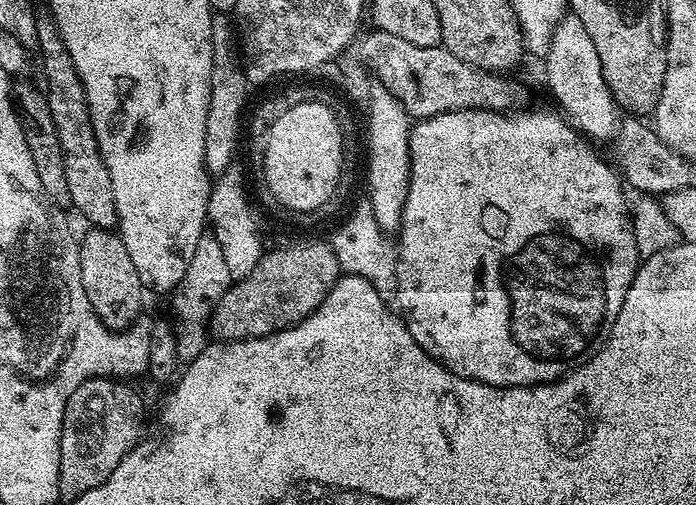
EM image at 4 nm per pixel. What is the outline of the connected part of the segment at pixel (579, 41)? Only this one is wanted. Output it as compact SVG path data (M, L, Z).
M565 14L558 22L550 38L548 52L542 57L544 76L548 79L548 88L554 99L560 103L559 111L581 133L605 141L611 141L618 127L618 105L612 97L612 91L606 86L602 74L602 62L598 62L598 50L582 26L582 18Z

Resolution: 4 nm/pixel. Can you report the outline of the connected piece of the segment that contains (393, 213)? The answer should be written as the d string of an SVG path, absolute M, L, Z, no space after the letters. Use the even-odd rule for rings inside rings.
M383 86L372 89L368 117L368 192L366 199L373 207L374 220L384 233L392 234L402 222L402 210L406 206L406 194L410 184L410 150L408 133L410 117L399 100Z

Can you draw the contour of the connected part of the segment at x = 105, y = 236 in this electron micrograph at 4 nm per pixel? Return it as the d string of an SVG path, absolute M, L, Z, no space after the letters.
M94 227L87 231L78 240L82 290L86 290L86 298L90 298L90 306L94 306L94 314L98 314L101 322L114 332L122 332L141 319L140 307L144 304L146 289L138 278L138 270L134 270L134 262L130 262L126 242L122 242L119 231Z

